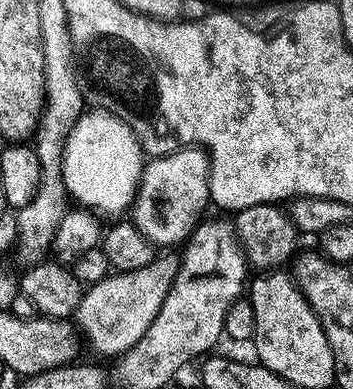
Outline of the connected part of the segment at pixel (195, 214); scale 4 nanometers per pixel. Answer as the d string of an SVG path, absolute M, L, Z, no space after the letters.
M199 147L179 148L174 153L165 154L146 162L139 184L139 192L133 202L133 224L151 240L152 245L175 245L186 242L191 232L204 220L203 213L211 201L211 162L208 154Z

